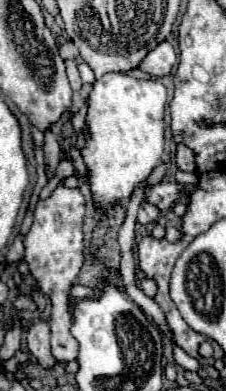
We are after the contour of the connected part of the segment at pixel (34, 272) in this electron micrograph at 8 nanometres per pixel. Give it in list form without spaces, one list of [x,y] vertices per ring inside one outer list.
[[[62,182],[54,188],[52,196],[46,200],[40,200],[34,210],[34,222],[30,232],[24,238],[28,268],[36,285],[44,294],[48,294],[51,300],[50,328],[52,336],[56,336],[56,330],[64,330],[64,350],[56,354],[56,362],[70,362],[78,356],[78,342],[74,336],[70,336],[70,308],[68,308],[68,290],[72,286],[72,280],[78,276],[80,266],[84,262],[84,234],[82,234],[82,222],[86,214],[86,200],[78,188],[66,188]]]

